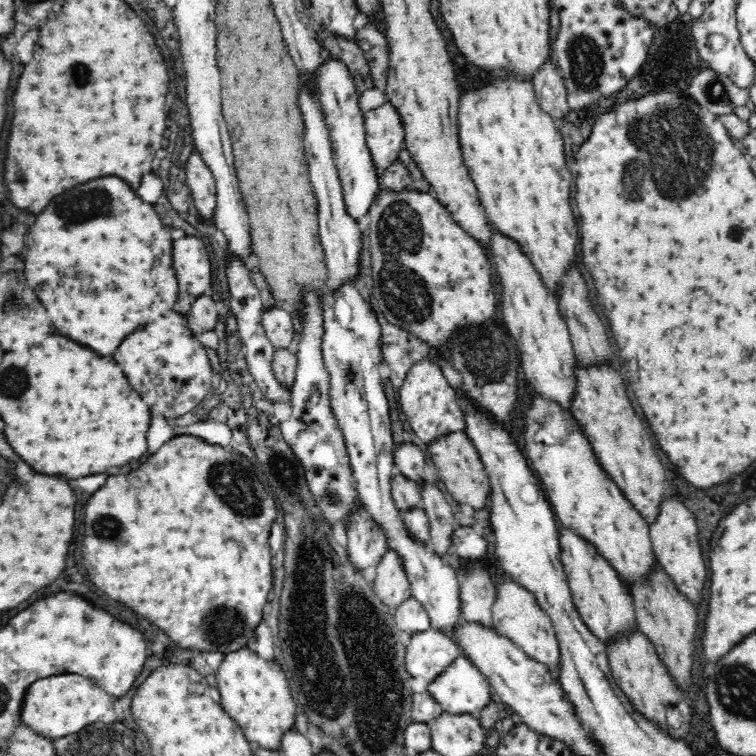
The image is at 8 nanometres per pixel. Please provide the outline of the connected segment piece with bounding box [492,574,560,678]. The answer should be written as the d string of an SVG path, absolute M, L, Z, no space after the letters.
M507 574L504 580L499 581L492 606L493 628L502 636L508 637L514 644L517 644L530 658L545 664L550 674L559 678L560 647L553 627L551 617L549 617L535 596L521 584L516 584Z

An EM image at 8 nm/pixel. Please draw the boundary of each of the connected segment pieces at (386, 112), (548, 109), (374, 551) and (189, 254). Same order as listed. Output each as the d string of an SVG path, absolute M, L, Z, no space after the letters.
M390 102L363 113L366 142L371 159L376 167L377 174L380 175L385 168L388 168L398 158L398 153L404 148L405 132L400 118L400 114Z
M551 53L548 56L549 60L545 63L544 67L536 71L532 78L532 83L540 108L560 122L562 116L566 116L571 108L567 103L567 88L560 69L552 61Z
M361 504L358 508L350 510L348 520L346 520L346 534L348 540L348 559L354 566L355 570L366 570L368 566L378 564L388 551L388 541L384 531L371 520L370 515L367 513L365 506Z
M189 234L182 240L174 240L174 270L180 292L190 292L195 297L204 295L212 284L212 268L202 240Z

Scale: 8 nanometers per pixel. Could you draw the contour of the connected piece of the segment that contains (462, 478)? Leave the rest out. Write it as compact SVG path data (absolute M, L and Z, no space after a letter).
M466 432L451 433L438 441L432 442L428 445L428 452L436 470L438 470L438 477L446 487L446 491L450 492L456 502L468 504L475 510L488 506L491 492L489 477L479 457L480 454L476 451L476 447L472 445L472 441L468 439Z

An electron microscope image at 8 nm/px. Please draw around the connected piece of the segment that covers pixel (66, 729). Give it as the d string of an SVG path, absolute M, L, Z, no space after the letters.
M62 674L50 676L34 682L24 698L21 718L24 724L36 730L44 738L62 738L82 730L84 726L98 722L103 718L104 723L116 720L113 709L116 698L110 698L100 686L80 674Z

